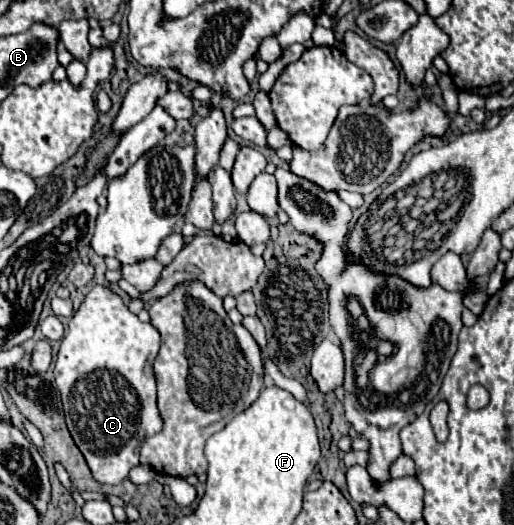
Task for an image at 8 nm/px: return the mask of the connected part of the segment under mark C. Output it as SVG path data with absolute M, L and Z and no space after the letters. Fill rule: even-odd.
M94 285L90 289L90 293L82 301L80 309L72 315L72 319L68 323L68 333L62 337L62 345L60 345L60 351L58 351L58 359L56 359L56 367L54 367L54 377L56 377L56 385L60 389L60 397L62 397L64 413L66 413L68 431L70 431L74 443L78 445L78 449L82 451L82 455L84 455L84 459L86 459L86 463L88 463L94 479L100 481L100 483L116 485L116 483L124 481L128 477L130 469L136 467L136 465L140 465L138 447L142 445L142 441L146 439L146 435L156 435L162 429L162 415L158 413L158 405L156 405L156 379L154 379L154 373L152 373L152 363L154 363L154 357L158 355L158 349L160 349L160 333L158 333L158 329L152 323L142 323L134 313L128 311L128 307L122 303L122 299L116 293L112 293L110 289L106 289L102 285Z

